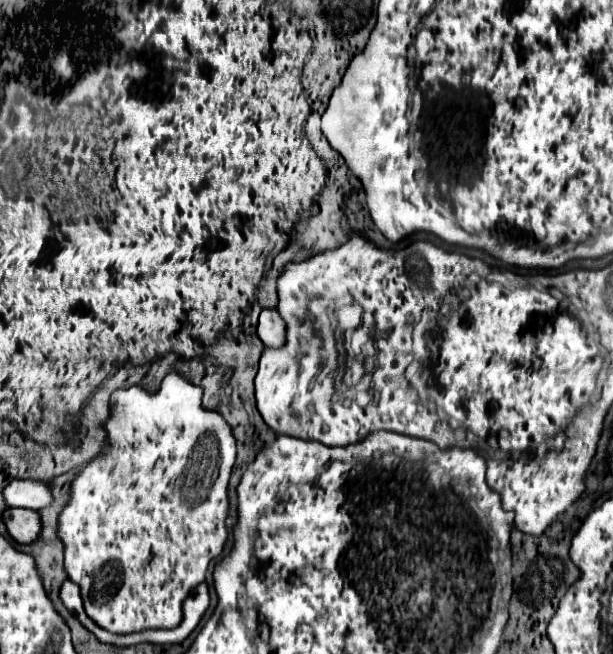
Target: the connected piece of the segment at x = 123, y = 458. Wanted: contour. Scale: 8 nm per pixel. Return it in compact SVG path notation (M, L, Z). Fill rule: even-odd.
M178 373L166 375L160 391L154 395L146 393L140 387L130 387L128 391L118 389L112 395L112 417L108 419L110 421L108 423L110 447L106 449L106 453L100 459L90 461L86 465L86 469L82 469L82 473L72 481L70 501L60 515L60 529L58 529L58 535L64 541L64 563L66 563L68 577L74 583L78 583L82 589L86 613L100 627L104 627L110 633L134 633L134 631L144 631L144 629L172 629L172 627L176 627L182 621L182 601L188 597L188 593L198 583L204 581L210 561L222 553L224 543L228 539L228 531L226 531L224 521L228 515L228 479L230 479L232 465L236 461L236 439L234 439L228 423L224 421L224 417L216 411L206 411L200 403L202 403L202 389L188 383Z

